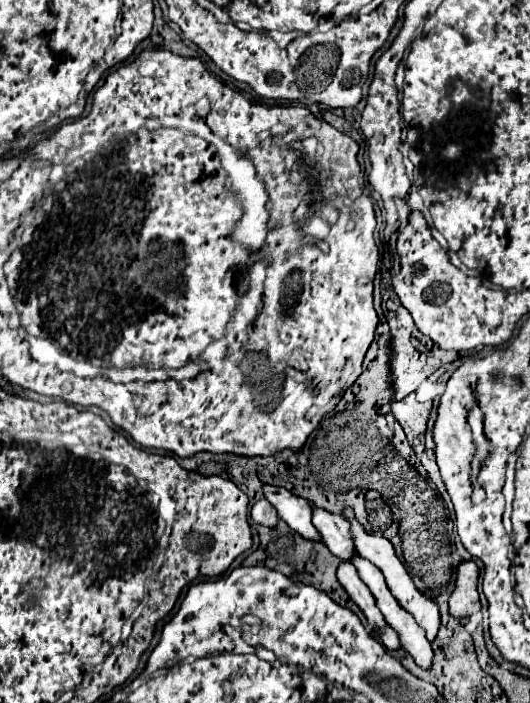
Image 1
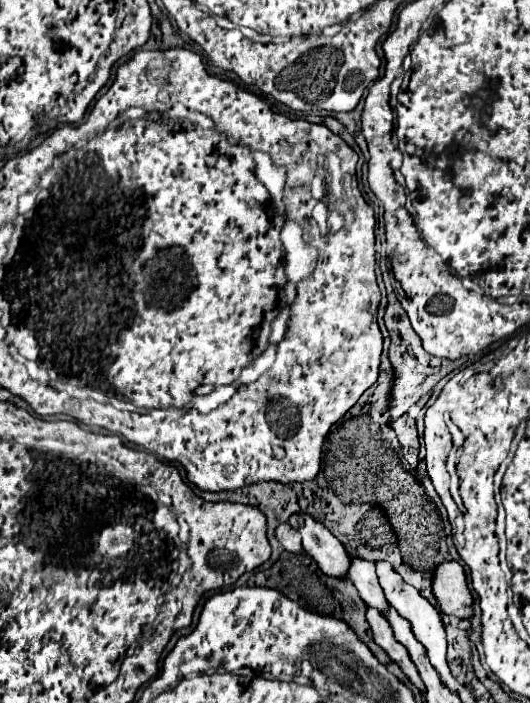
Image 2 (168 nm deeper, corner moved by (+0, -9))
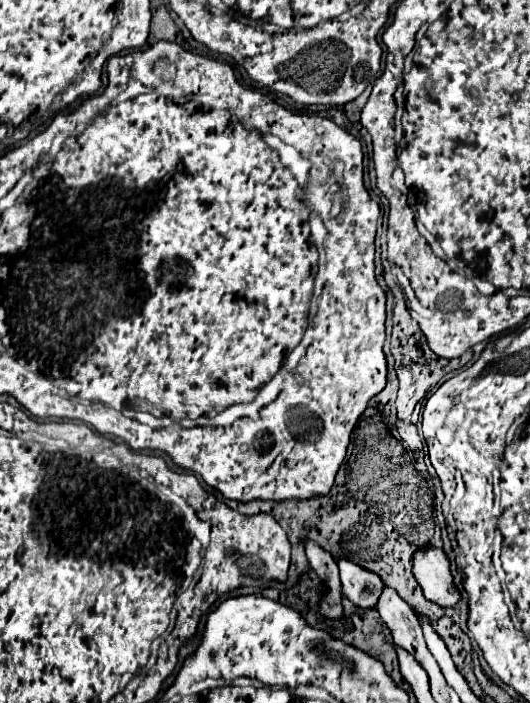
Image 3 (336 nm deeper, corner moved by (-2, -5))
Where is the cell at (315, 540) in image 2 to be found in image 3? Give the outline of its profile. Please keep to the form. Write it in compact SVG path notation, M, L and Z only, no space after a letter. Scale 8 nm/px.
M338 560L338 568L344 596L360 608L376 608L384 588L384 582L378 578L378 574L370 574L346 560Z

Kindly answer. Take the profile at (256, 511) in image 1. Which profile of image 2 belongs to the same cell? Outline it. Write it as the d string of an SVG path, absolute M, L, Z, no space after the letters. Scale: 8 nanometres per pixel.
M286 522L278 524L276 530L274 530L274 536L278 538L278 542L280 542L288 552L302 552L300 532L294 530L290 524L286 524Z

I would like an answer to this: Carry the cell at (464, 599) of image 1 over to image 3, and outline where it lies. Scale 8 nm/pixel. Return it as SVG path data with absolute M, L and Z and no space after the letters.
M422 548L414 552L414 578L418 580L424 596L438 606L456 606L460 592L450 574L450 560L442 548Z

